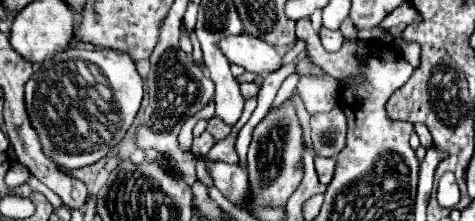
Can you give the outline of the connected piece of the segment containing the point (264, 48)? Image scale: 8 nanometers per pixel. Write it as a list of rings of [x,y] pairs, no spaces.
[[[246,31],[224,37],[220,41],[220,49],[228,55],[230,63],[242,65],[252,73],[272,73],[282,65],[280,53],[270,43],[264,43],[264,39],[256,39]]]

